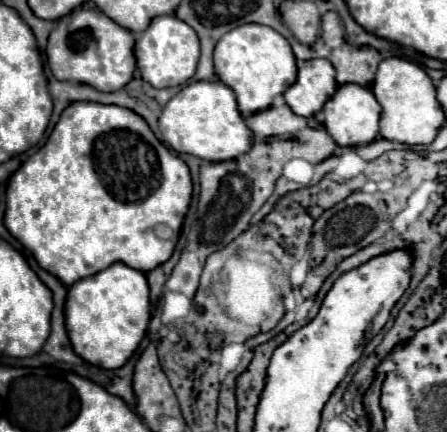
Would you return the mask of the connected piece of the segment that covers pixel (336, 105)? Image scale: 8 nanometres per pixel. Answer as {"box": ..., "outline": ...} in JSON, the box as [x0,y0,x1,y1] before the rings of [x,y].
{"box":[323,84,381,146],"outline":[[[355,84],[339,86],[337,92],[325,102],[323,114],[325,114],[325,122],[323,124],[325,124],[327,132],[329,132],[329,136],[339,146],[361,146],[361,144],[369,144],[379,134],[381,106],[375,100],[373,92],[369,88],[365,88],[365,86],[355,86]]]}

